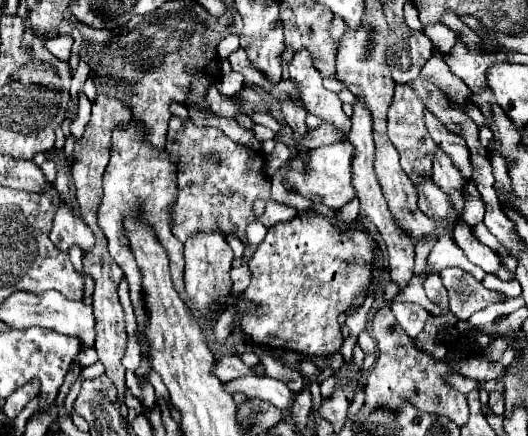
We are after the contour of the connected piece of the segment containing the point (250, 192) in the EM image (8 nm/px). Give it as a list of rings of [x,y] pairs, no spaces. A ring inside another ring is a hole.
[[[172,117],[166,147],[170,157],[176,157],[178,163],[178,199],[174,205],[174,229],[172,233],[186,241],[196,233],[220,231],[222,235],[236,235],[240,241],[246,237],[246,227],[252,221],[260,221],[264,227],[270,227],[280,221],[294,219],[296,209],[276,203],[270,195],[272,181],[264,173],[266,163],[260,151],[254,151],[248,145],[234,143],[216,127],[198,129],[190,121]],[[218,153],[220,161],[212,161],[210,155]],[[262,199],[266,203],[260,217],[254,215],[254,201]]]

